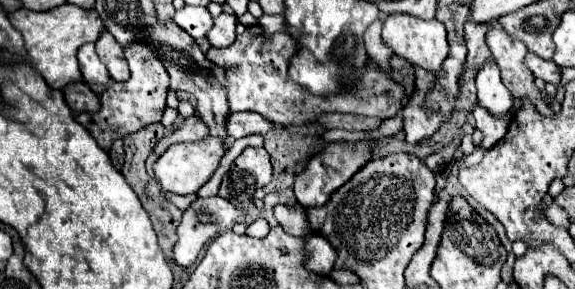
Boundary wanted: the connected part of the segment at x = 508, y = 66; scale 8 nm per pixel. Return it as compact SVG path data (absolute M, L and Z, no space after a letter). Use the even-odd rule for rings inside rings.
M491 23L487 31L487 47L491 49L495 61L499 63L503 83L511 91L511 95L513 97L531 95L531 99L535 99L535 105L539 107L539 111L543 111L543 115L553 115L553 111L545 105L545 101L541 101L541 93L533 85L533 75L523 65L523 57L527 53L525 43L509 35L499 23Z

